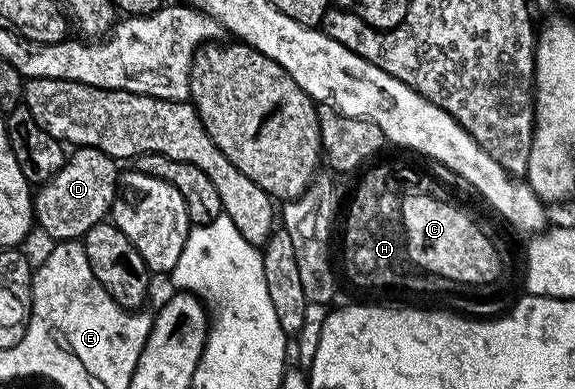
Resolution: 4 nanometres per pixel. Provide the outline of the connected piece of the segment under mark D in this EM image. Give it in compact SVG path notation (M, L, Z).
M77 147L68 154L63 166L50 181L36 190L33 216L36 228L42 229L54 242L84 238L91 227L110 216L119 193L118 162L98 149Z

